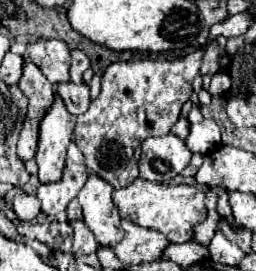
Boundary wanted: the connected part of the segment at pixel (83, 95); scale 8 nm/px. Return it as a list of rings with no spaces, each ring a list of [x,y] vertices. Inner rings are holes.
[[[66,81],[66,83],[58,83],[56,85],[56,93],[62,97],[66,109],[72,113],[72,115],[82,115],[88,111],[88,105],[90,105],[90,89],[86,83],[72,83],[72,81]]]

